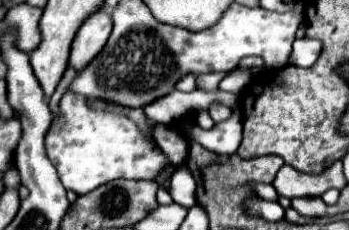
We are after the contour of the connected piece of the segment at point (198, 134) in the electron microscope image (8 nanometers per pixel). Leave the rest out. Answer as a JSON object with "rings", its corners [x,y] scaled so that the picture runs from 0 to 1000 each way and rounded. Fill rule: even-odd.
{"rings":[[[665,474],[665,500],[648,526],[619,535],[607,561],[585,570],[567,543],[544,561],[544,596],[562,604],[579,639],[625,674],[676,665],[693,613],[693,500],[682,474]]]}

